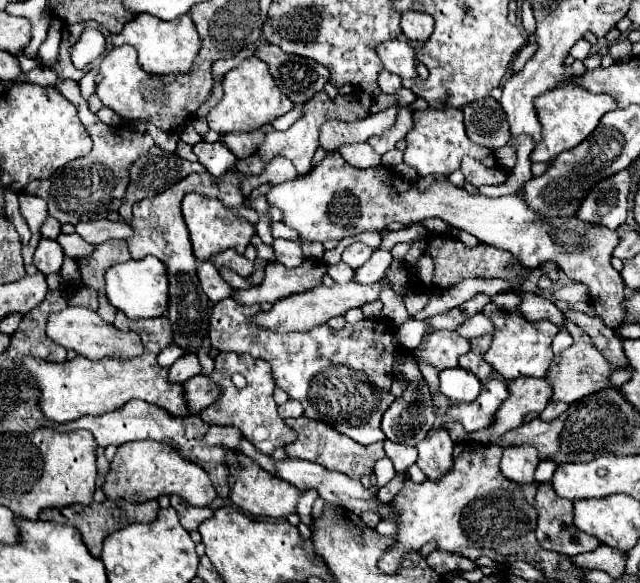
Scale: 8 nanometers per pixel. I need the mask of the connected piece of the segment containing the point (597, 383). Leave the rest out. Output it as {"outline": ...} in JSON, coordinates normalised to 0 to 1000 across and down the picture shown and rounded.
{"outline":[[[898,587],[892,597],[880,600],[873,607],[873,617],[858,631],[855,648],[864,662],[864,679],[858,690],[898,690],[908,686],[911,679],[920,679],[927,672],[936,672],[939,666],[952,662],[952,642],[958,638],[958,631],[952,631],[952,621],[939,614],[939,604],[933,604],[933,597],[927,597],[927,590],[920,587]]]}

